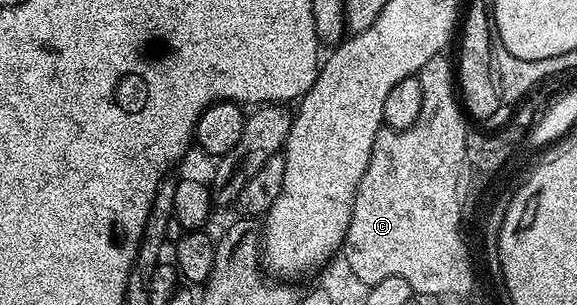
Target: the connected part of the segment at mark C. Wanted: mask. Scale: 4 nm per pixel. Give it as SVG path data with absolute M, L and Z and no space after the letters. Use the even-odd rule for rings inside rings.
M438 55L423 66L419 74L423 87L423 111L419 111L419 119L406 129L382 127L379 130L367 171L363 171L363 179L357 188L351 223L345 232L343 256L359 279L369 286L379 283L379 279L391 279L391 275L419 281L421 257L435 257L439 255L439 247L459 245L453 233L457 225L457 201L471 191L471 170L465 160L467 126L457 102L459 89L455 84L455 65L447 58Z

